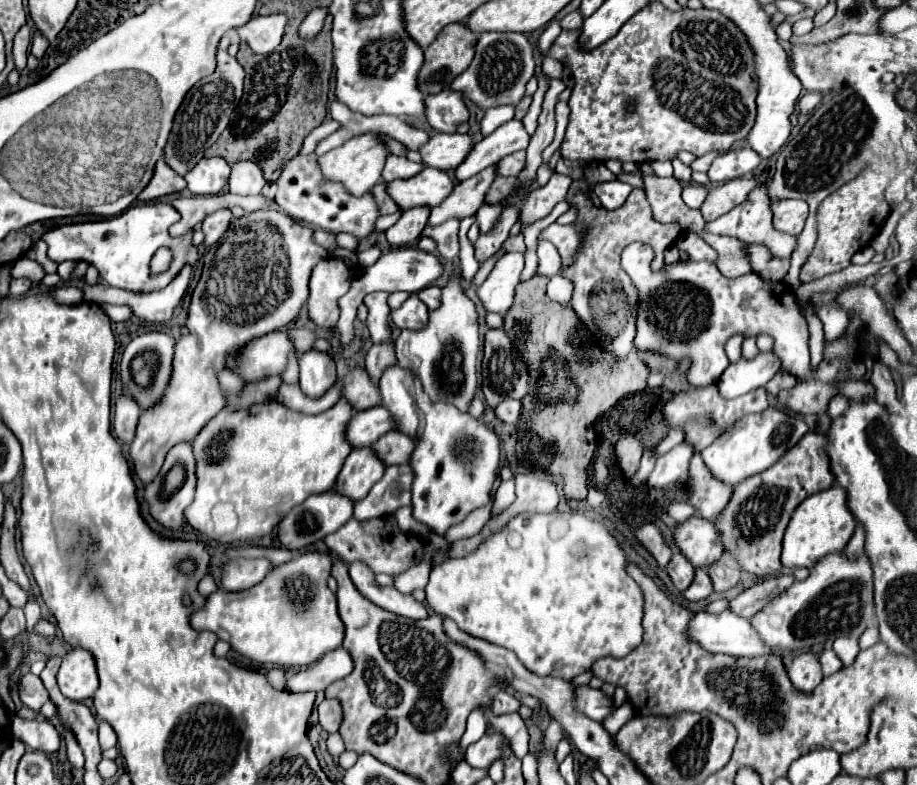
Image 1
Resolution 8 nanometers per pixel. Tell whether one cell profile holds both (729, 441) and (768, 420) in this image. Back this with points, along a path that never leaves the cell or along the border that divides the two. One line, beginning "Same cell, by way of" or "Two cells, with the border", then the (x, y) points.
Same cell, by way of (751, 432)

